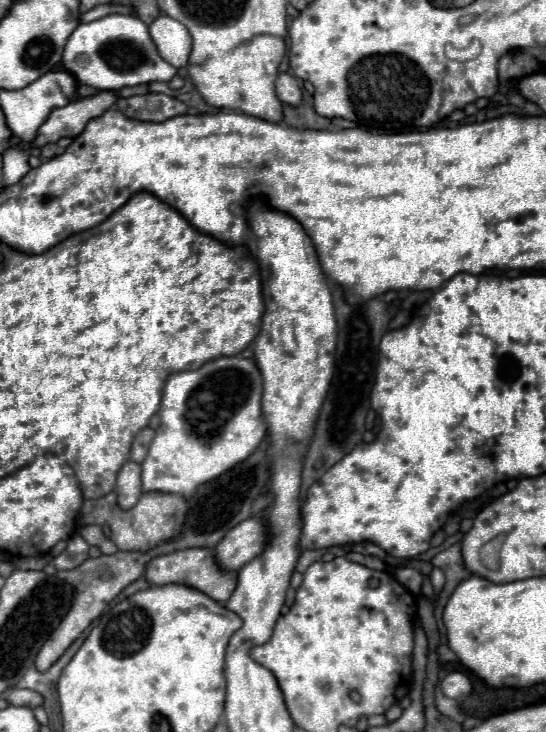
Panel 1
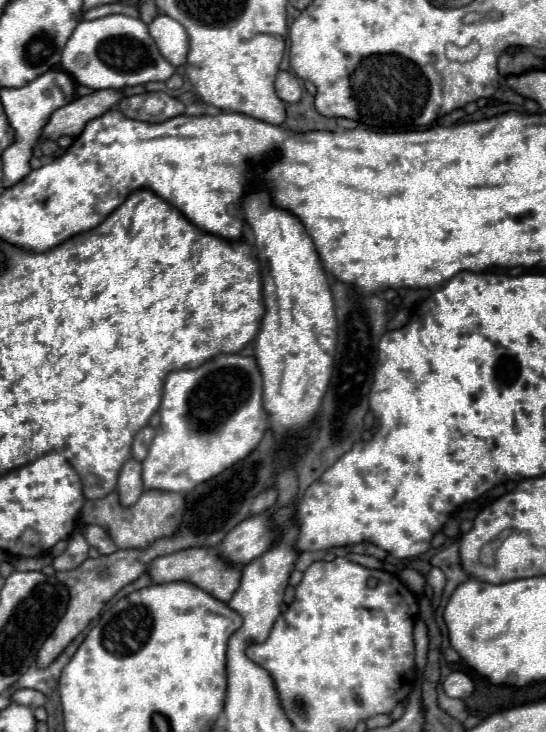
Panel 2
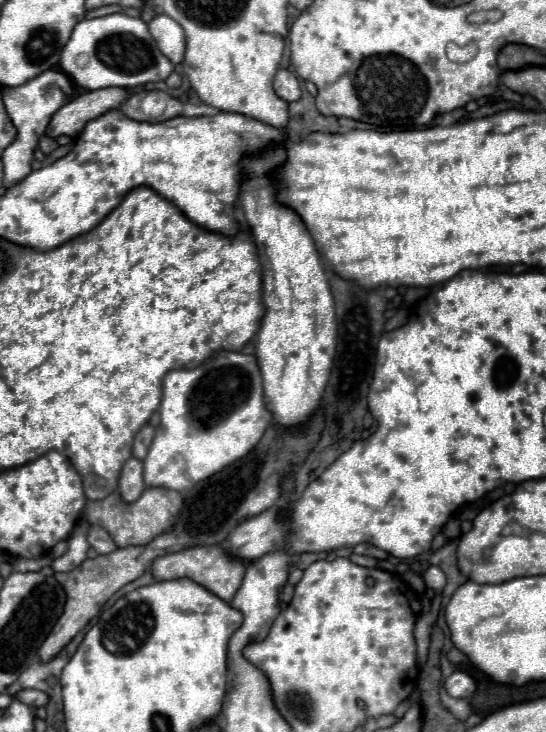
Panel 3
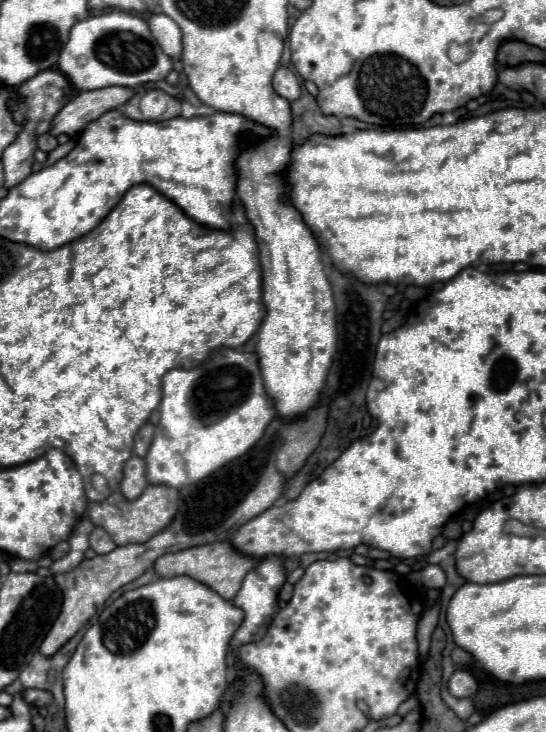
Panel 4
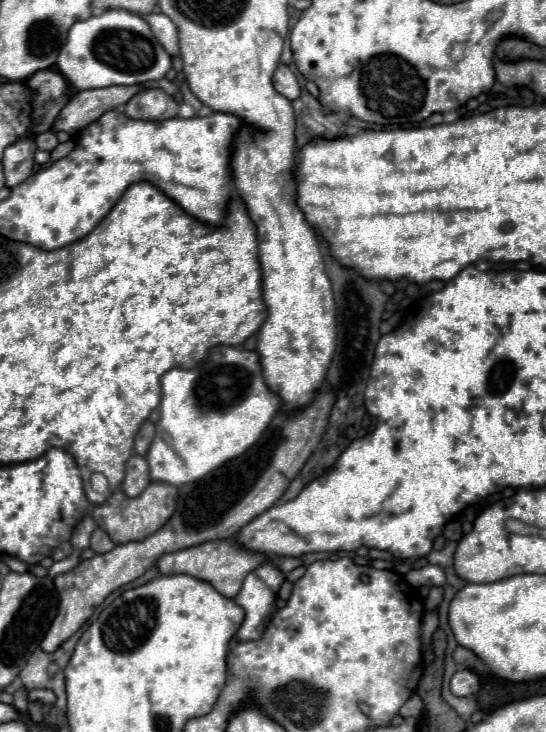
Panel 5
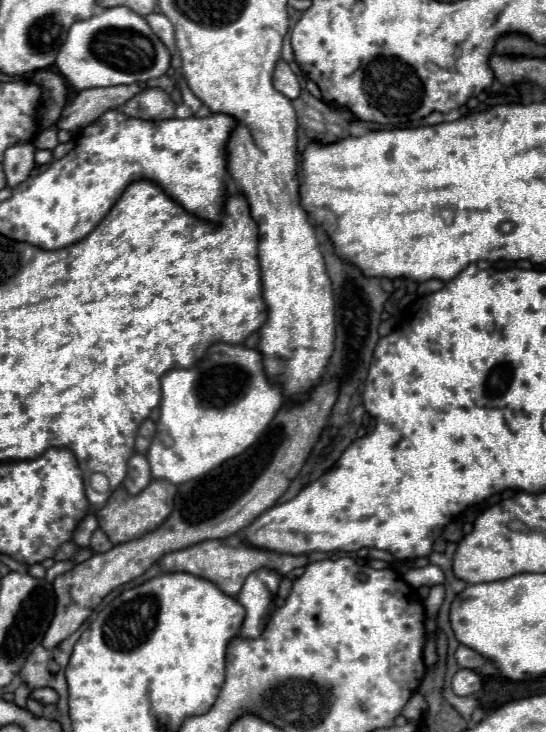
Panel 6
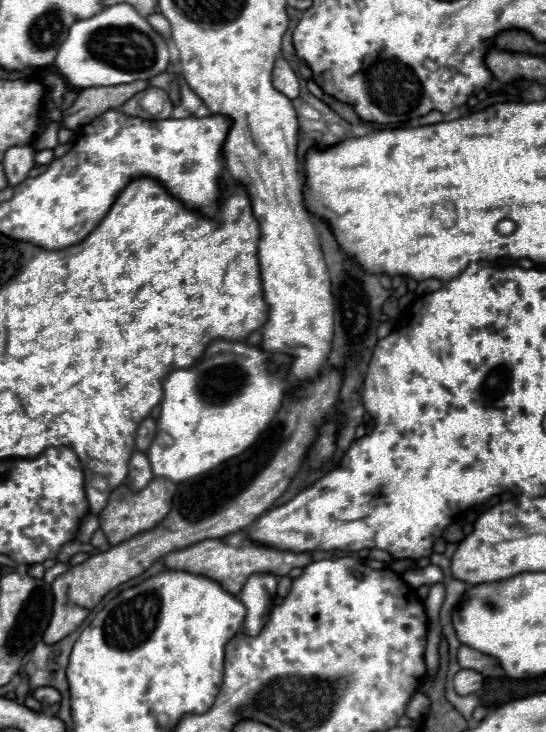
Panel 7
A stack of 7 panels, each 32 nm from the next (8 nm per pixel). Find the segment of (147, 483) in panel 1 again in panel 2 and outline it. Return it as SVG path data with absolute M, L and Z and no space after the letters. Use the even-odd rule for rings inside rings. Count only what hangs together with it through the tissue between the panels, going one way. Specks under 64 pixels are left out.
M218 354L194 370L170 372L164 380L160 426L142 462L144 488L190 492L196 484L246 458L270 426L262 406L262 376L254 356Z

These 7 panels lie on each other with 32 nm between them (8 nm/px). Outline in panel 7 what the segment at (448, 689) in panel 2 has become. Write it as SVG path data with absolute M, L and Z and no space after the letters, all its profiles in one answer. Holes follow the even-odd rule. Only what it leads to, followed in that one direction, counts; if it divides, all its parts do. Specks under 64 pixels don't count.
M460 670L454 678L454 688L462 696L478 692L482 688L482 684L484 684L484 676L476 670Z

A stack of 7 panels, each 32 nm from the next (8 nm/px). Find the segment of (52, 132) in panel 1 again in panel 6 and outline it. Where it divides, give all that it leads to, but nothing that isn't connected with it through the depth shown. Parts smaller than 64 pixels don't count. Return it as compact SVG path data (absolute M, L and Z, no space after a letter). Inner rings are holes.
M136 82L136 84L128 84L128 86L88 88L84 92L78 92L74 102L62 110L58 128L64 128L64 130L76 134L84 126L92 124L106 110L126 104L126 100L130 100L134 94L138 94L144 88L146 88L144 82Z

